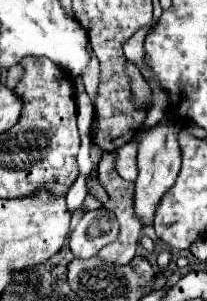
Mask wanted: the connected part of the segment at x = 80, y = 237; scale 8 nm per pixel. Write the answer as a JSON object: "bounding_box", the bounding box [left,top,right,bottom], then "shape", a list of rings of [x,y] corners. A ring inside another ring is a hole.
{"bounding_box":[70,211,118,259],"shape":[[[88,211],[76,229],[70,233],[70,251],[78,259],[90,259],[100,253],[102,247],[118,239],[118,221],[108,211]]]}

